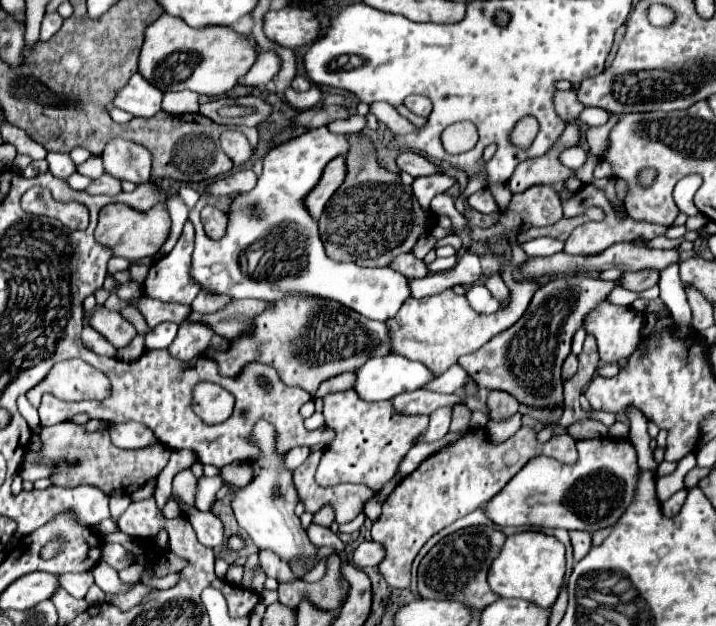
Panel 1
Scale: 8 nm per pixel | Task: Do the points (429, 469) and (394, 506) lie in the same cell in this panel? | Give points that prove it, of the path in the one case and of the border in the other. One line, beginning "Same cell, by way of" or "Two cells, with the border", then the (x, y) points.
Same cell, by way of (409, 514)

